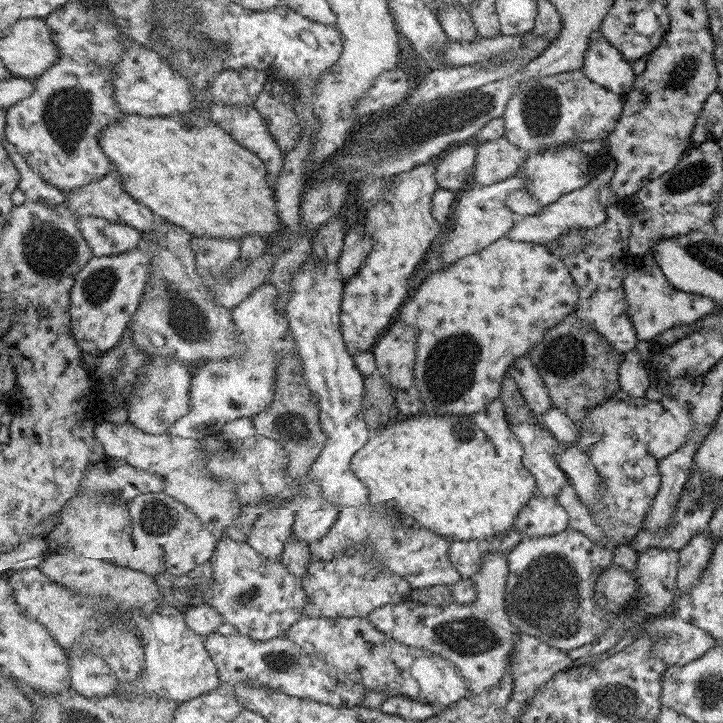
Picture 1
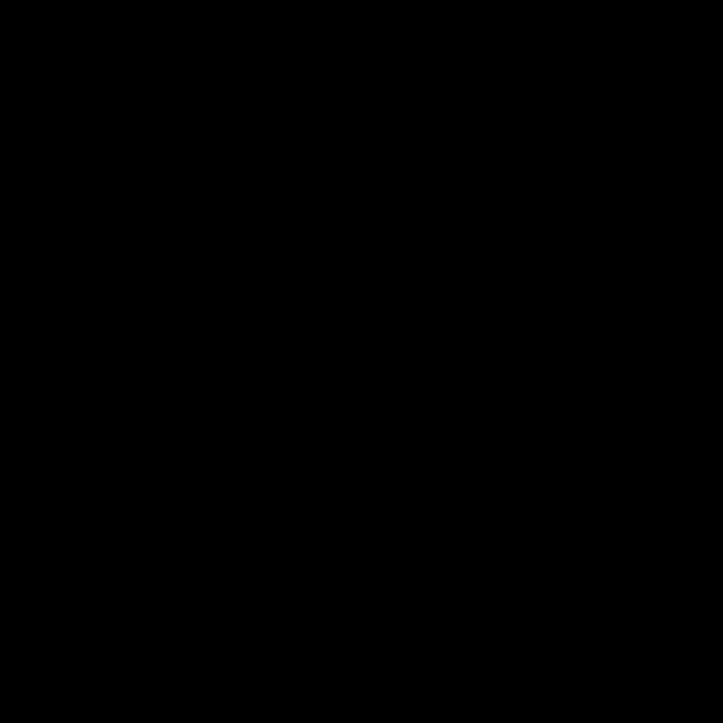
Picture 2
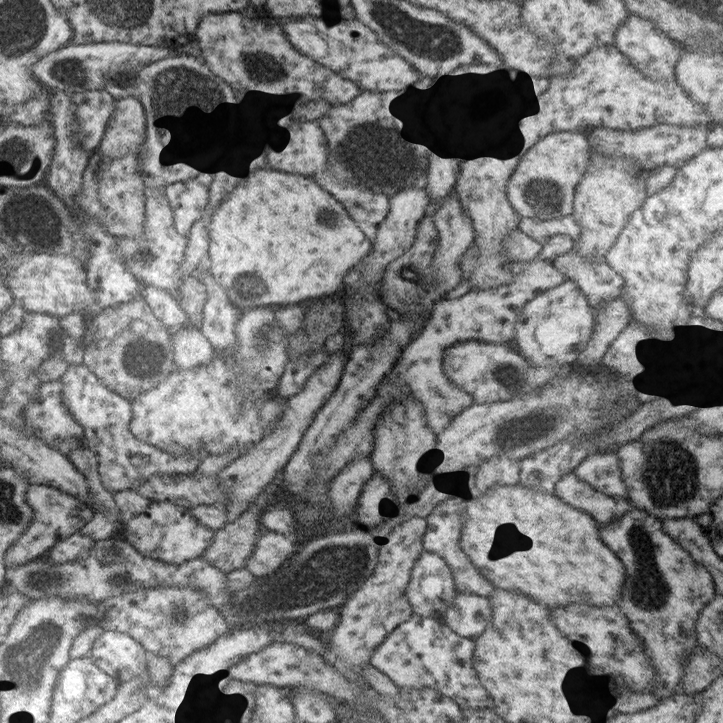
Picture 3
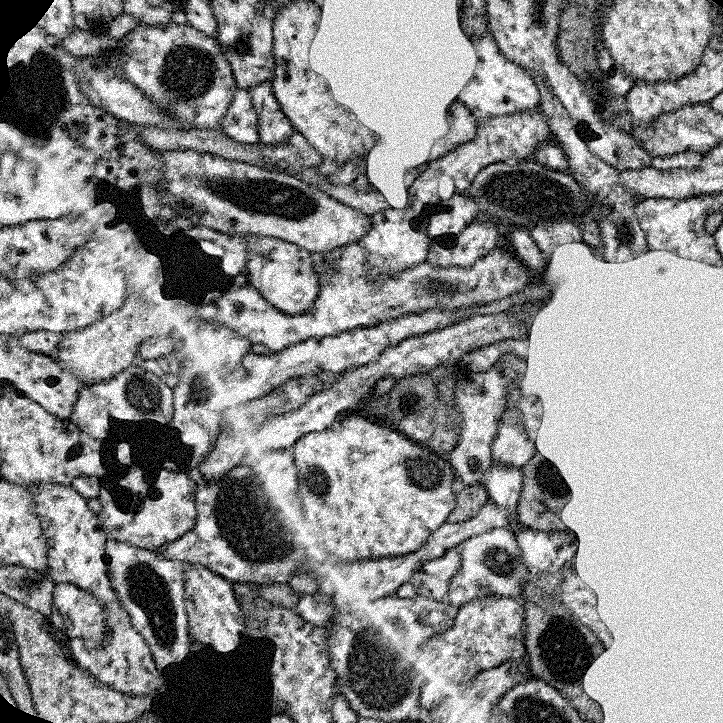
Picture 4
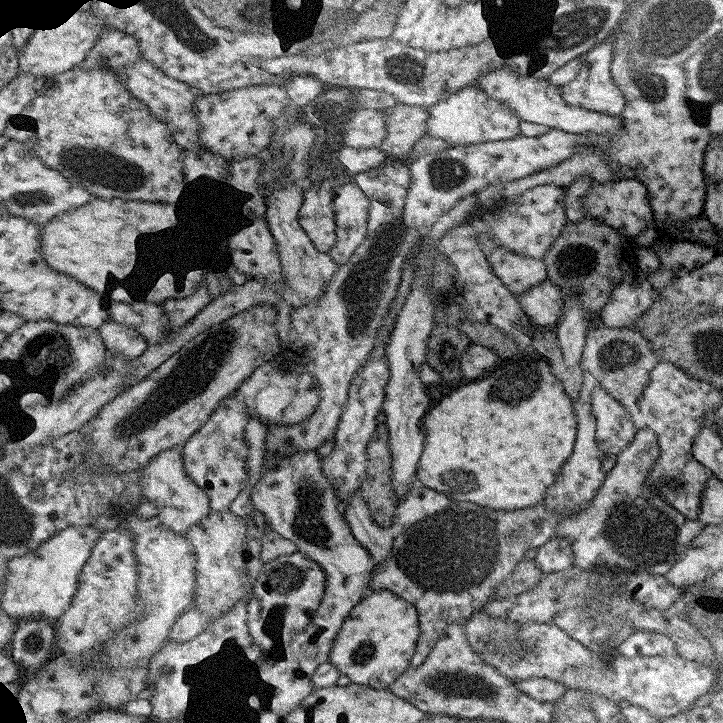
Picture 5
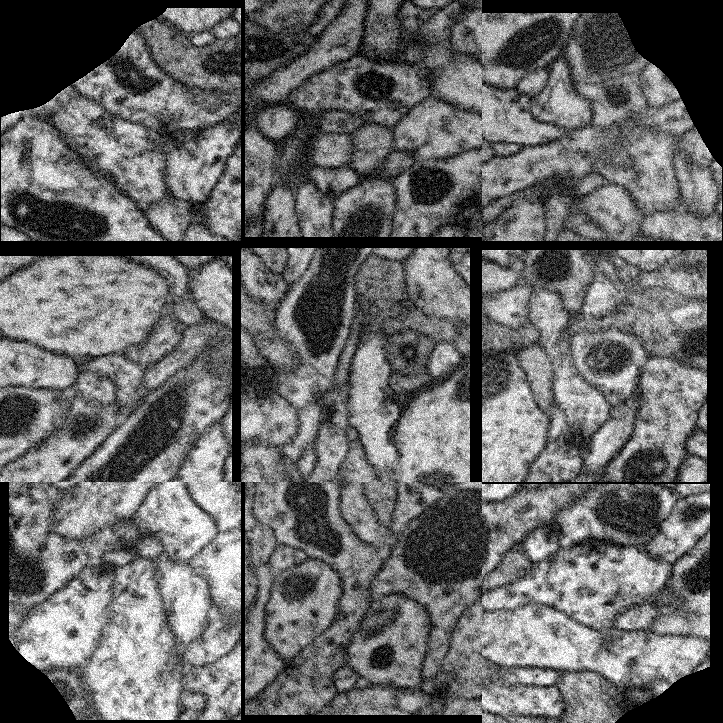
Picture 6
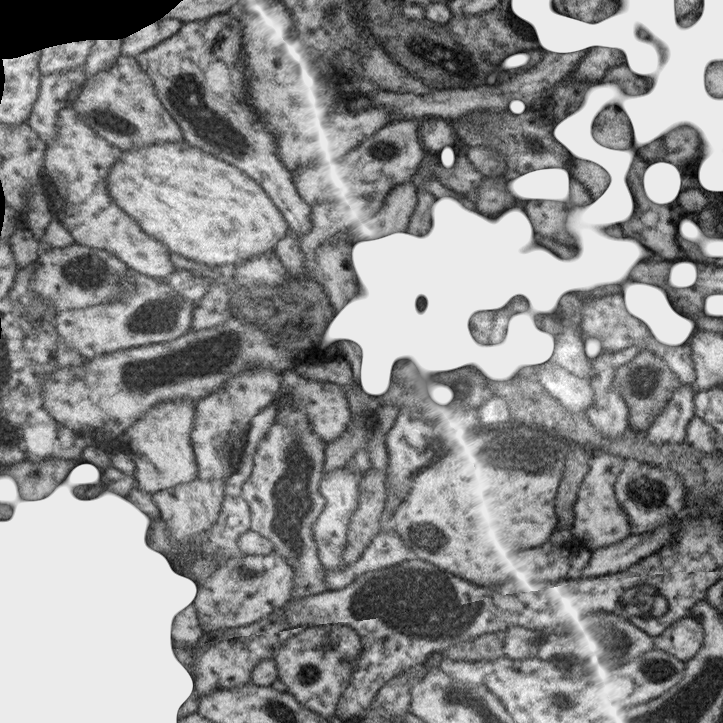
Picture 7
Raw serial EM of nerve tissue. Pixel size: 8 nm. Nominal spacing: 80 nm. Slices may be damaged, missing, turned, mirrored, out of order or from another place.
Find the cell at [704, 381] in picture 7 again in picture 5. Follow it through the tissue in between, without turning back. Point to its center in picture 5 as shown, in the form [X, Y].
[626, 205]

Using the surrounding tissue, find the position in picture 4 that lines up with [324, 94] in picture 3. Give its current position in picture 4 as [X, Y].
[259, 600]

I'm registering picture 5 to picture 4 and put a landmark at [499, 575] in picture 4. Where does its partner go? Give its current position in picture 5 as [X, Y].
[621, 365]

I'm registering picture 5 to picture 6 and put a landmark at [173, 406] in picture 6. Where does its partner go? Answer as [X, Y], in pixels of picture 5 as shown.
[204, 359]

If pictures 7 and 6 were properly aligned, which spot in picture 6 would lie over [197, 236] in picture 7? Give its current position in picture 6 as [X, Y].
[90, 330]

